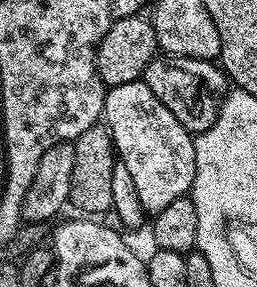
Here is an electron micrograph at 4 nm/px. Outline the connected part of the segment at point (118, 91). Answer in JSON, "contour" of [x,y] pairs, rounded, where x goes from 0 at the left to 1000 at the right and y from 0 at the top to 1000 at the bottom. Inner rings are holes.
{"contour":[[[560,275],[525,286],[479,286],[479,300],[424,307],[409,328],[409,387],[401,429],[424,449],[424,474],[440,488],[440,526],[451,554],[510,603],[525,634],[525,662],[541,672],[541,704],[564,721],[568,742],[607,746],[634,732],[681,690],[739,679],[767,568],[759,564],[759,509],[751,474],[704,436],[696,411],[588,328],[588,300],[572,300]]]}

